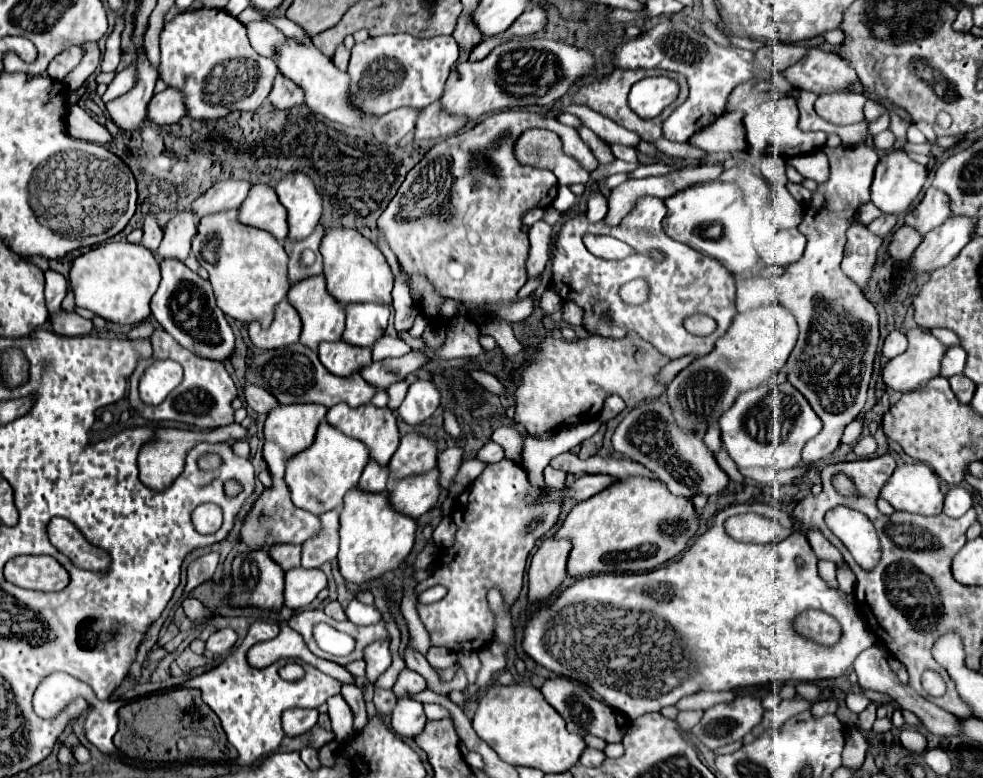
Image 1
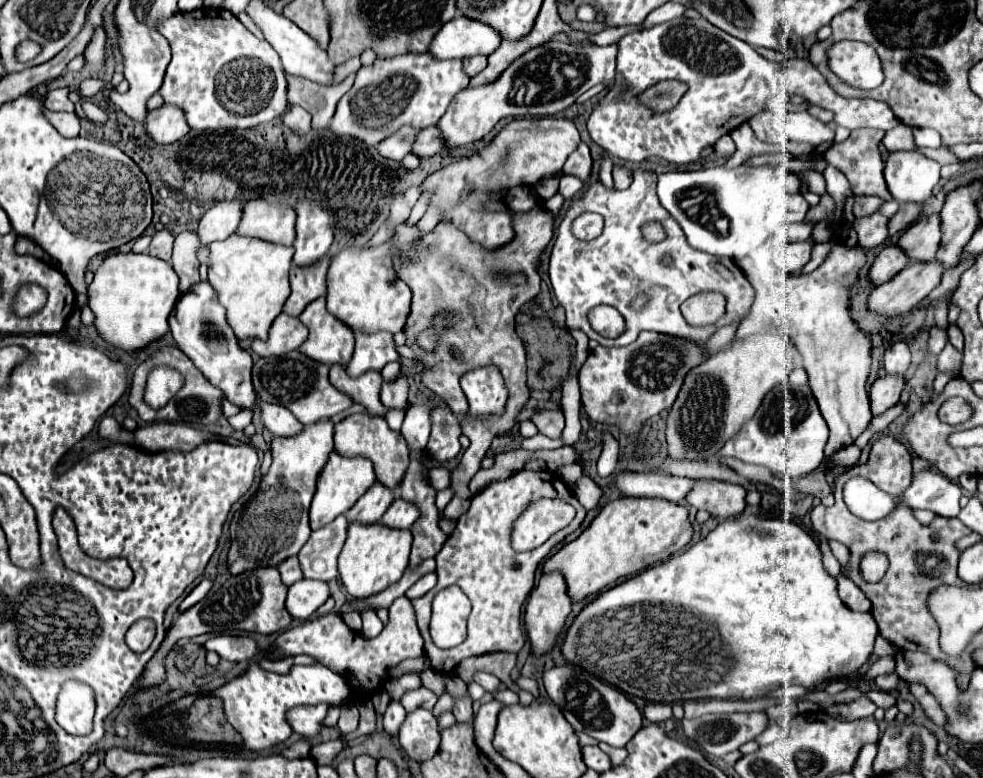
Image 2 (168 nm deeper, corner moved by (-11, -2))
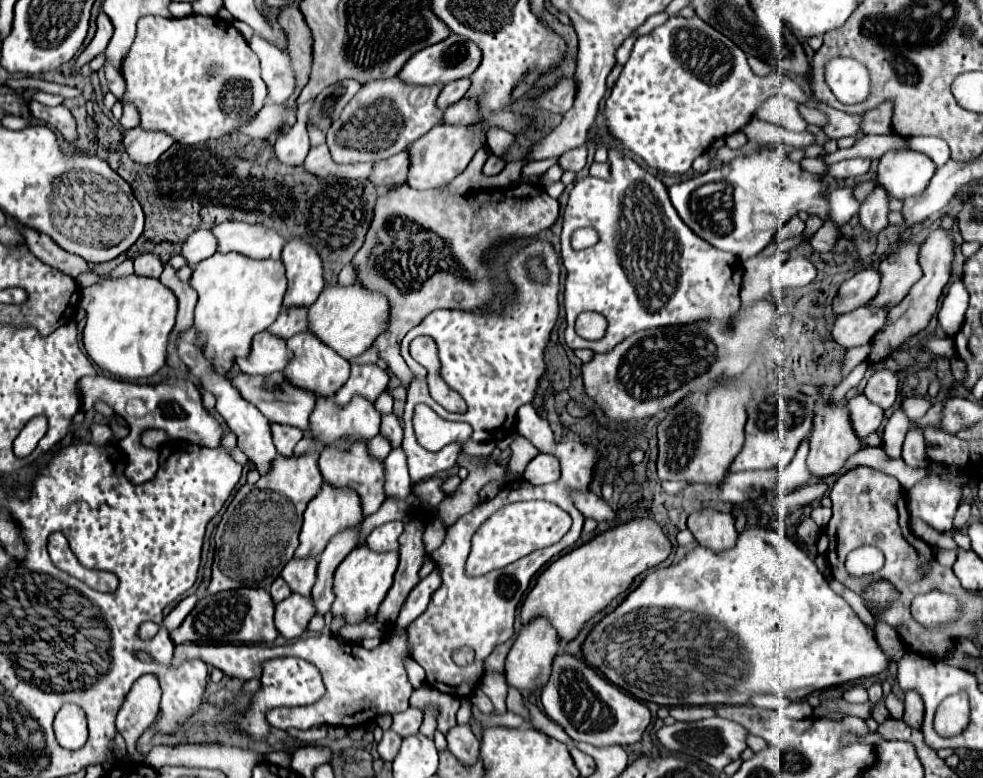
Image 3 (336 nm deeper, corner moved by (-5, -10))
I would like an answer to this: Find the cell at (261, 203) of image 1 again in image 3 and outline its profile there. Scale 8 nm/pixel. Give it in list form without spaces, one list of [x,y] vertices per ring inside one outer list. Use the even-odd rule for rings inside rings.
[[[222,222],[210,230],[218,242],[218,252],[238,252],[254,260],[280,260],[282,246],[286,244],[278,232],[262,226],[250,226],[242,222]]]

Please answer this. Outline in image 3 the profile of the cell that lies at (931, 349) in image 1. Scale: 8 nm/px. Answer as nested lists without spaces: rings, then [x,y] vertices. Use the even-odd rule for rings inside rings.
[[[856,394],[854,398],[850,398],[848,404],[846,404],[846,408],[848,408],[852,430],[854,430],[854,434],[858,436],[860,442],[868,434],[876,432],[878,426],[880,426],[880,422],[882,422],[882,418],[884,418],[882,408],[870,404],[870,400],[866,400],[864,394]]]

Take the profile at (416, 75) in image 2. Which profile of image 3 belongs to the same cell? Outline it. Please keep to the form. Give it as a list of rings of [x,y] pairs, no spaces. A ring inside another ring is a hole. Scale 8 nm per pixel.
[[[398,78],[374,80],[370,84],[364,84],[344,108],[342,116],[326,132],[326,146],[330,148],[334,162],[378,162],[406,150],[410,142],[418,140],[430,128],[442,122],[444,112],[436,108],[440,90],[442,86],[404,86]]]

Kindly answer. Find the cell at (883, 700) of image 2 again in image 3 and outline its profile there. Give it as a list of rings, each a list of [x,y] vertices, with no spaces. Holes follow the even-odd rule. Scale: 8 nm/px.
[[[852,686],[842,696],[848,702],[868,702],[868,694],[866,694],[866,688],[864,686]]]

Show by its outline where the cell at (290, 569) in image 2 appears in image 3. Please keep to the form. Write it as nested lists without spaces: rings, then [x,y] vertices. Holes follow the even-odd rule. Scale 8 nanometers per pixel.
[[[276,578],[276,580],[272,582],[272,586],[270,586],[270,596],[272,596],[274,604],[282,602],[282,600],[284,600],[284,598],[288,598],[290,594],[292,594],[292,592],[290,592],[288,584],[286,584],[282,578]]]

